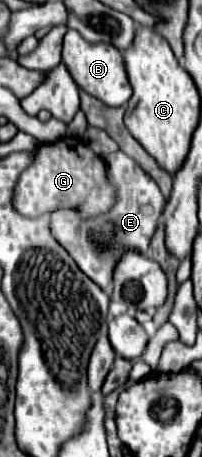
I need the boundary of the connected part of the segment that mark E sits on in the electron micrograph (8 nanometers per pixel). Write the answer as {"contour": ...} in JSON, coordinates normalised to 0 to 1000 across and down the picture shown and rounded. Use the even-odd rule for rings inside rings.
{"contour":[[[559,333],[520,346],[540,359],[540,394],[579,407],[579,442],[569,455],[520,468],[520,477],[460,477],[460,486],[401,486],[361,464],[262,464],[252,468],[252,512],[302,538],[342,551],[342,560],[381,573],[391,591],[411,591],[480,626],[540,626],[540,600],[559,591],[559,573],[579,573],[579,556],[599,556],[599,538],[658,538],[698,551],[728,547],[738,525],[777,499],[777,481],[807,468],[817,433],[767,403],[767,394],[629,337]]]}

